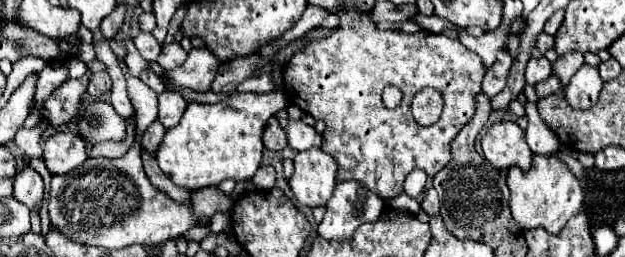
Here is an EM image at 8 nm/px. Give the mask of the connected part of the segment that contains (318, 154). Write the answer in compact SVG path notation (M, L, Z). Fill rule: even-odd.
M321 148L297 152L291 190L301 206L323 206L337 184L337 160Z

